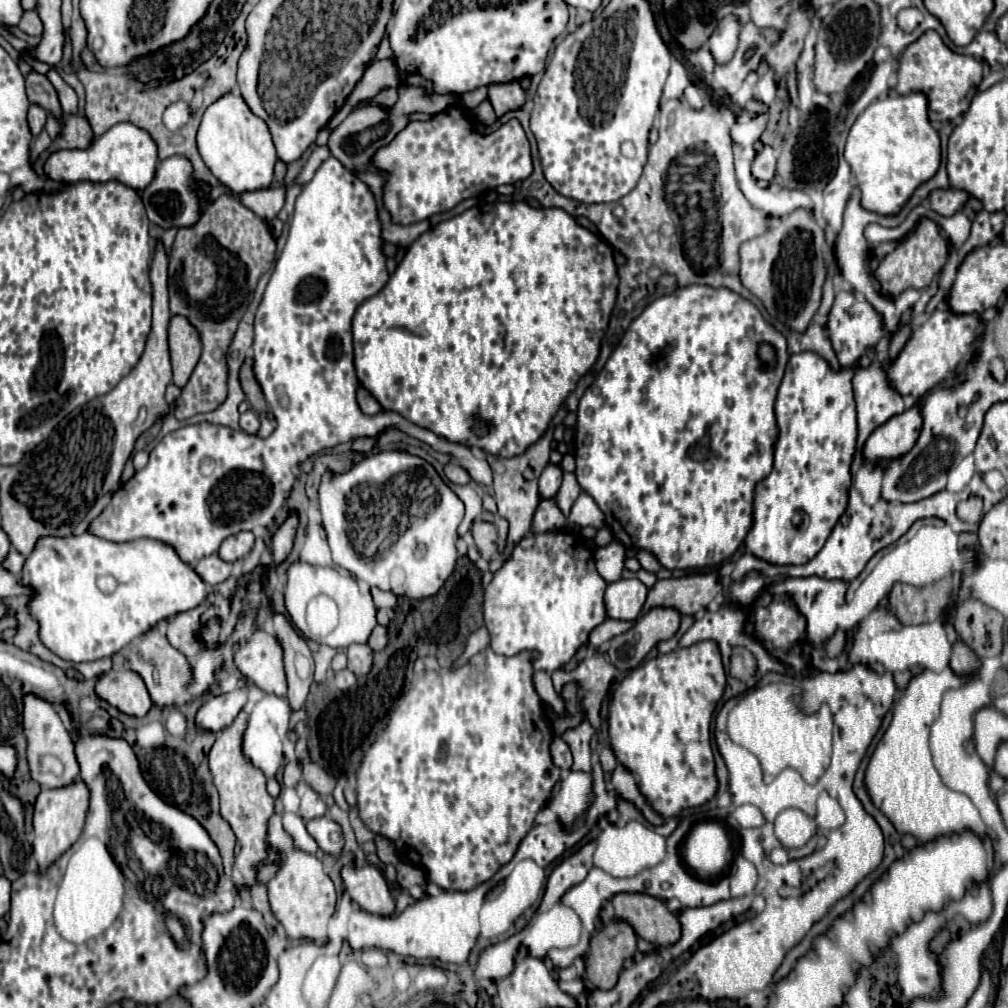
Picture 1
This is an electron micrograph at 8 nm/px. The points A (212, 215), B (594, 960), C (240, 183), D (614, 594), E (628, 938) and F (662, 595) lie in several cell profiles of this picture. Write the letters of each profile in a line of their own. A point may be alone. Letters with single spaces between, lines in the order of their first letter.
A
B E
C
D
F

